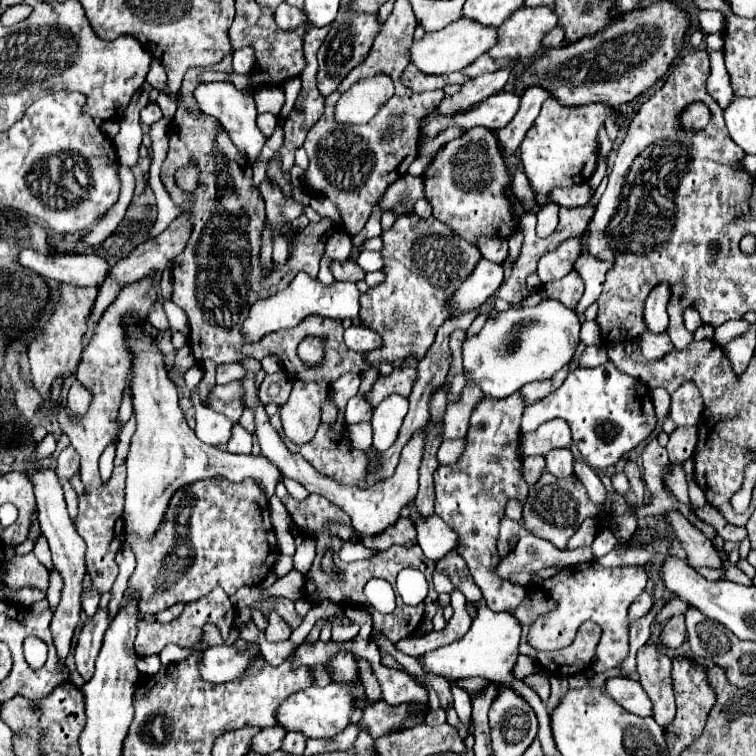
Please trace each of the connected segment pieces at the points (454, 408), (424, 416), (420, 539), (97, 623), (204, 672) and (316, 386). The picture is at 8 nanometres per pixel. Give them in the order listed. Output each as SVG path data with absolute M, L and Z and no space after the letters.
M467 379L467 385L459 393L459 399L447 401L447 405L445 405L445 417L441 421L441 439L463 439L467 433L467 427L469 427L469 415L477 407L477 401L481 401L483 397L485 395L481 395L481 389L477 389L477 385L469 385L469 379Z
M469 311L467 315L461 315L461 319L459 319L459 317L457 317L457 319L451 319L451 321L447 319L447 321L439 327L437 337L435 337L435 343L429 347L429 351L427 351L425 357L421 359L421 363L419 363L419 367L417 367L419 377L417 377L417 383L415 383L413 393L411 393L411 397L409 397L409 401L411 401L411 409L409 409L405 421L403 421L401 433L397 435L397 441L395 441L395 443L385 451L385 455L383 455L383 467L385 467L385 471L389 473L389 477L393 475L395 467L397 467L397 461L399 461L399 455L401 455L401 449L405 447L405 443L409 441L409 437L413 435L413 431L419 429L423 423L427 423L427 419L429 419L429 401L433 399L433 391L439 389L439 387L445 383L447 371L449 371L451 361L453 361L453 355L451 355L451 349L449 349L449 335L451 335L455 329L459 329L459 327L467 329L467 327L473 323L475 317L477 317L477 311Z
M415 499L409 501L407 507L409 507L409 511L411 511L409 519L413 521L413 525L415 525L415 529L417 529L417 543L421 545L423 553L425 553L429 559L437 561L437 559L441 559L447 551L451 551L451 549L457 547L457 545L455 545L455 543L457 543L457 535L455 535L455 531L451 531L451 529L445 525L443 519L439 519L437 515L423 517L423 515L417 511L417 507L415 507Z
M99 609L95 613L95 617L91 621L87 621L85 627L81 629L81 635L79 635L79 641L75 647L75 665L85 681L89 681L93 677L95 659L103 645L103 635L105 635L107 627L109 627L107 609Z
M229 645L211 647L211 649L203 651L203 657L197 663L197 669L199 669L201 677L205 677L205 681L209 679L209 673L215 673L215 675L219 675L217 681L225 683L225 681L241 677L255 653L257 653L257 649L249 651L249 653L239 653Z
M295 381L287 403L279 409L283 431L287 439L303 445L313 439L321 423L321 405L329 393L329 383Z

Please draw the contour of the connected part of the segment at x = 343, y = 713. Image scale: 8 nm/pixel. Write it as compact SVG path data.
M331 681L325 687L309 687L287 697L277 709L277 721L287 731L301 731L305 737L333 737L349 725L349 713L353 713L353 693L349 693L349 685L333 685Z

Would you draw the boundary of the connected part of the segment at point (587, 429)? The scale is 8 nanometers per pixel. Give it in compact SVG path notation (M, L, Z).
M611 361L593 369L577 367L557 391L527 406L521 421L521 433L533 432L541 423L555 417L565 419L567 413L573 445L579 447L577 451L593 469L607 469L615 465L623 453L645 441L657 423L647 385L641 385L641 381L621 373Z

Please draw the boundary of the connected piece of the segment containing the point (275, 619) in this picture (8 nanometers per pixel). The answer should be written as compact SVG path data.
M271 613L269 615L269 627L267 627L265 635L267 635L267 641L273 641L273 643L285 641L291 635L291 627L277 613Z

